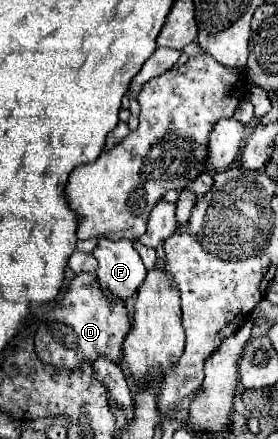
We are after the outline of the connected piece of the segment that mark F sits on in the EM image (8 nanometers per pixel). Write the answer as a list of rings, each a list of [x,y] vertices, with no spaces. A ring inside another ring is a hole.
[[[98,238],[92,254],[98,260],[98,282],[110,298],[128,300],[146,278],[146,268],[128,238],[118,242]]]

